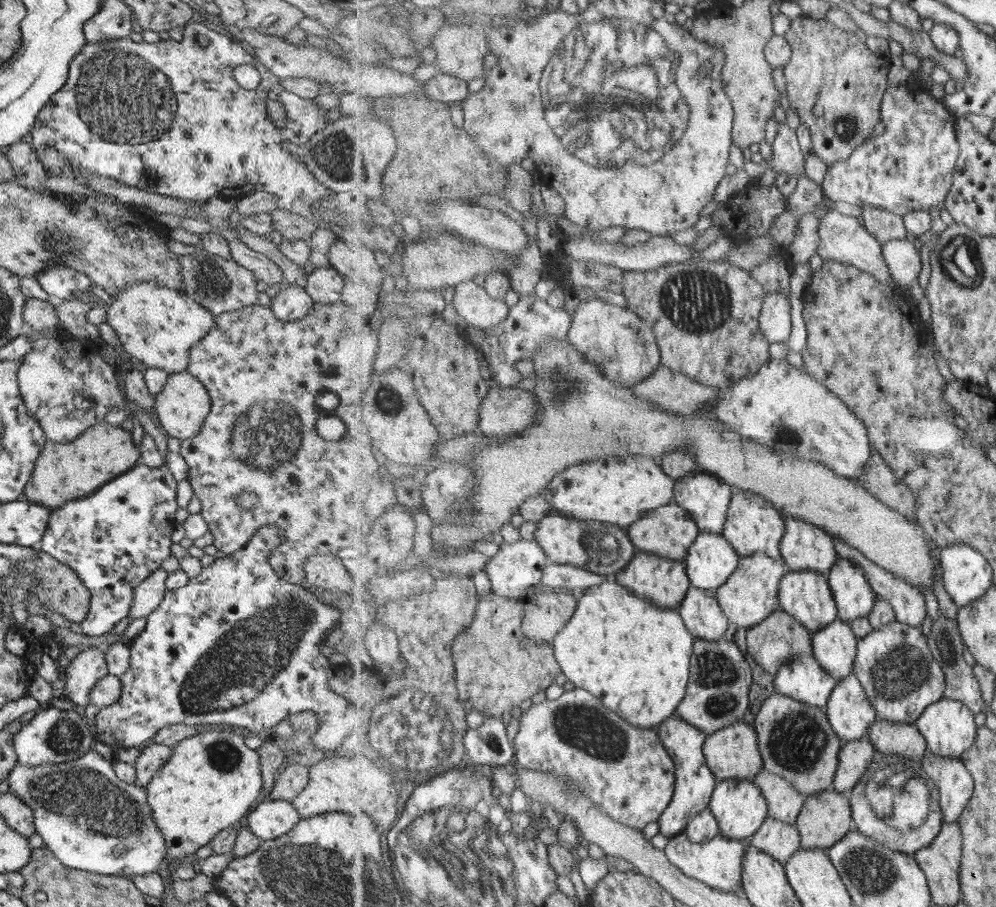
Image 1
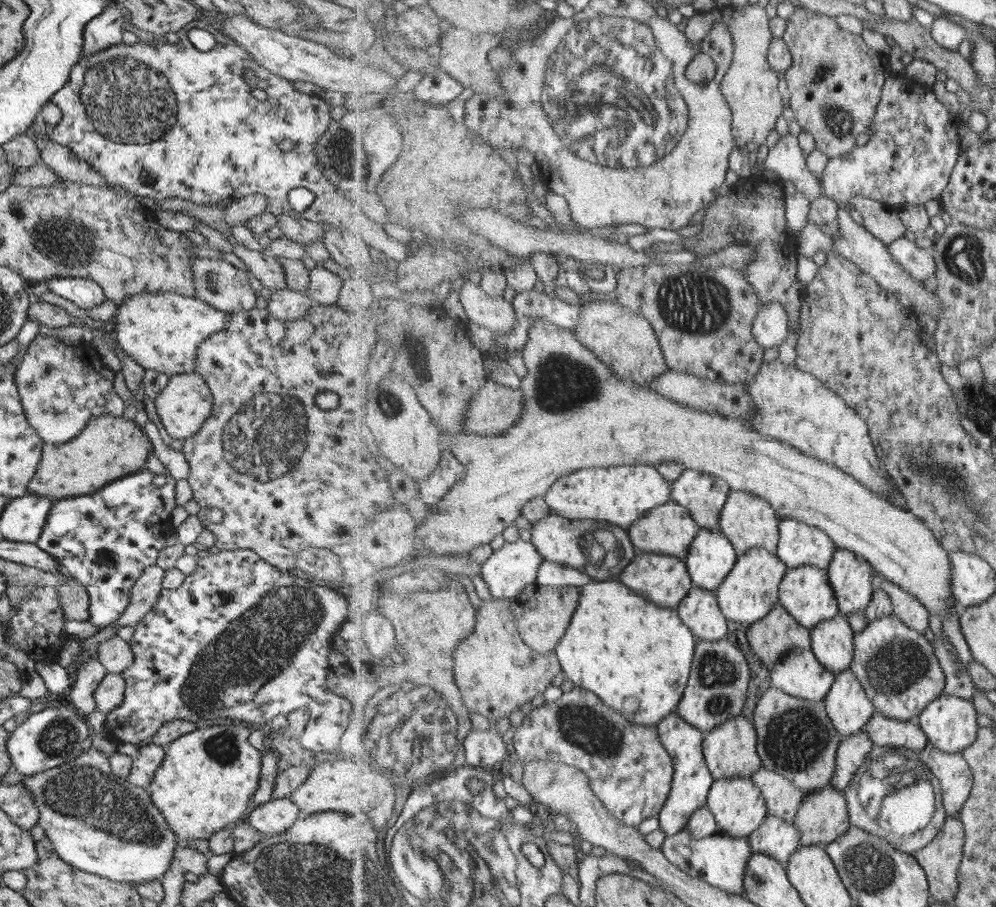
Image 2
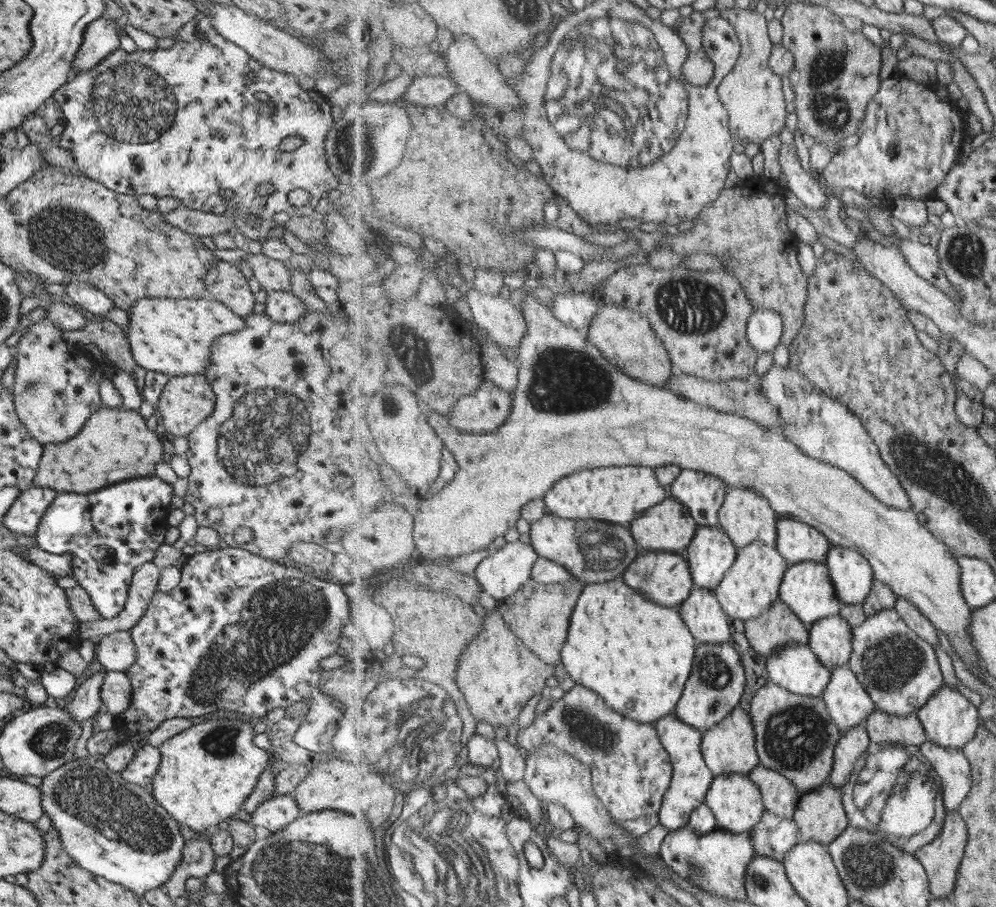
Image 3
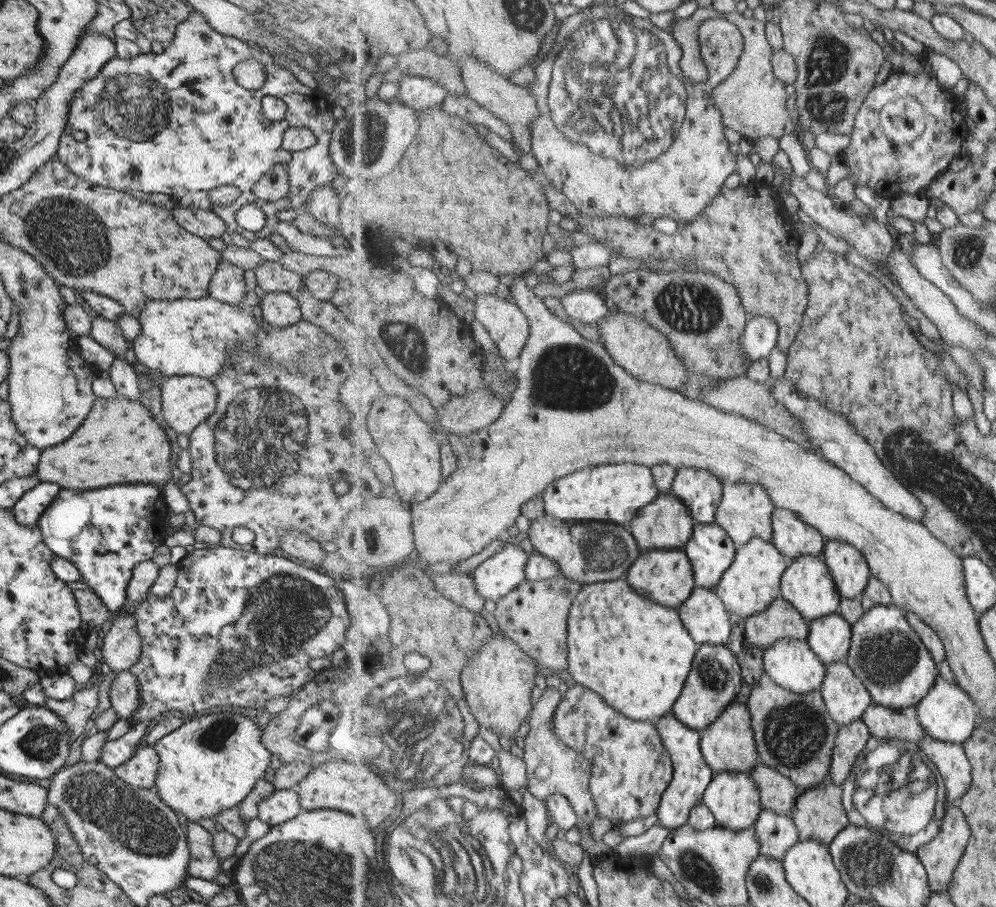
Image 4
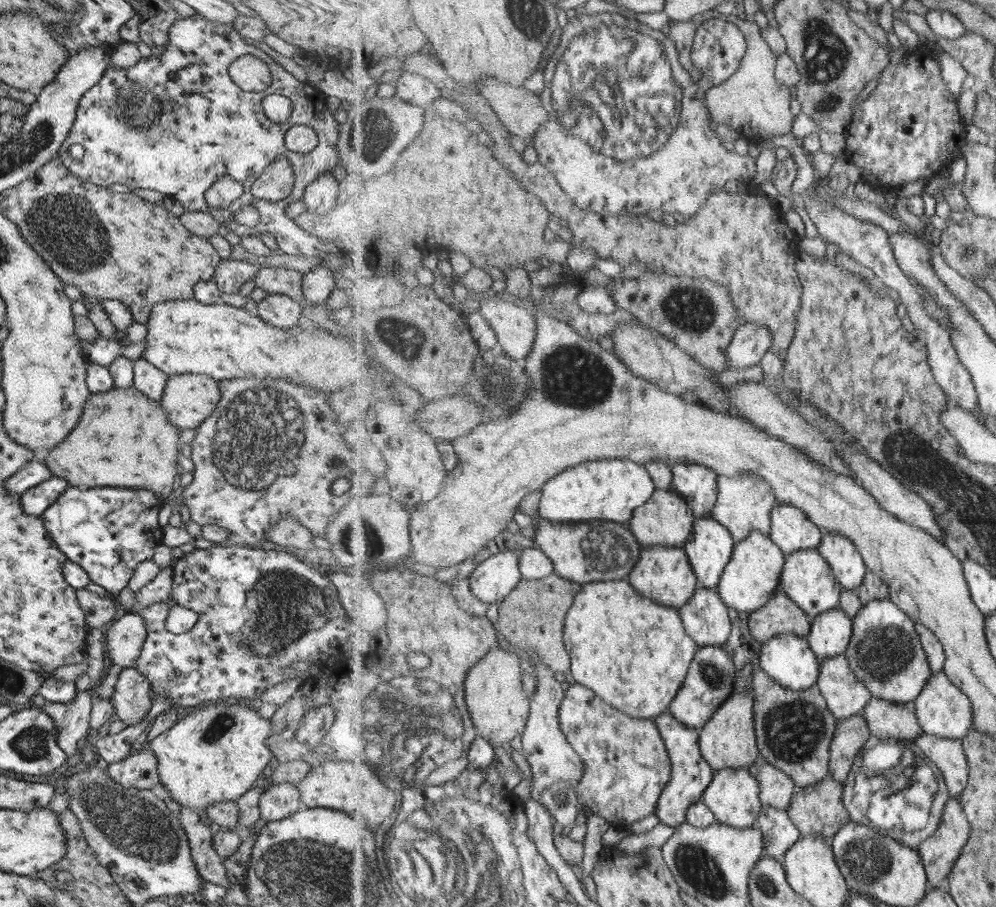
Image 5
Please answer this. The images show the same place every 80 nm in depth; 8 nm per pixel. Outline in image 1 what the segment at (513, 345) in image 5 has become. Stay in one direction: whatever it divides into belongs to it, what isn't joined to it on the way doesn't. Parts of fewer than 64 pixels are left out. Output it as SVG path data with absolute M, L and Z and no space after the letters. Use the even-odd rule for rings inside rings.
M472 280L459 282L454 291L454 308L467 324L488 330L508 319L510 307L505 300L495 298Z

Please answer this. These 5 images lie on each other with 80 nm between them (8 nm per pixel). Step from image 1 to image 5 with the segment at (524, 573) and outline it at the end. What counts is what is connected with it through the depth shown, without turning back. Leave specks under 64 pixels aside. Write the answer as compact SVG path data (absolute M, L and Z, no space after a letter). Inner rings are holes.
M494 552L470 576L474 595L486 603L499 604L509 596L522 579L519 552Z

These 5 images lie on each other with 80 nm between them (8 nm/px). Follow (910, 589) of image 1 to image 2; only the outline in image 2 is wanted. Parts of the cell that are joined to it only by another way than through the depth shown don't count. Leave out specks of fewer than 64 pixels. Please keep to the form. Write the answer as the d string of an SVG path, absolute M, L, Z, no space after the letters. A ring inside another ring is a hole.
M875 572L876 588L882 588L892 596L894 614L905 622L911 629L916 629L921 635L925 635L925 630L929 628L929 609L907 589L901 585L887 580Z

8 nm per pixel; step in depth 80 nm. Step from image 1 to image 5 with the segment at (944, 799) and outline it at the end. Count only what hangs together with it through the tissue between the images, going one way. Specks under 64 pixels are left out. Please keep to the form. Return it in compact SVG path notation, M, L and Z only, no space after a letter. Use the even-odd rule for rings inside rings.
M924 732L915 739L915 743L943 774L950 796L959 799L968 787L970 774L962 741Z

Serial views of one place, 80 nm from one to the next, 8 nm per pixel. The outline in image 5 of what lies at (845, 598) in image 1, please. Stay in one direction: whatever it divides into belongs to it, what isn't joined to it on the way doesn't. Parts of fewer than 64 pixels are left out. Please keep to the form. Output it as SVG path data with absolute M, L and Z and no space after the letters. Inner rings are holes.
M827 534L818 549L828 560L843 589L858 589L863 584L868 565L852 540L841 534Z

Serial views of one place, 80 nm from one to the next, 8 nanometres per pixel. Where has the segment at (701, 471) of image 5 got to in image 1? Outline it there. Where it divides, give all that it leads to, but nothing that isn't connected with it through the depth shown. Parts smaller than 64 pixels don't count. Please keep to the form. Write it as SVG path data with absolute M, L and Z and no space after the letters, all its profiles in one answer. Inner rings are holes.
M690 472L677 479L674 502L691 513L700 532L720 534L728 519L735 490L723 479L707 472Z

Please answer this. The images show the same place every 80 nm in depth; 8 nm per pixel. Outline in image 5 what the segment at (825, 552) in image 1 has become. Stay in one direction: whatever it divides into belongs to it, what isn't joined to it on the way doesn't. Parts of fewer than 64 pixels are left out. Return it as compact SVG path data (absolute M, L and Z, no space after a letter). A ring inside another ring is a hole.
M781 502L772 510L770 536L787 557L803 549L818 549L824 535L801 508Z

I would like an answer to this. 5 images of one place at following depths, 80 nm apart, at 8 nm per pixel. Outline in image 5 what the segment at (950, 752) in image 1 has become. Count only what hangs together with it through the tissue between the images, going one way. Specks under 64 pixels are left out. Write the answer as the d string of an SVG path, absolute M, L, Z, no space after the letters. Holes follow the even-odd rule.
M944 672L934 674L924 692L914 701L916 715L925 733L941 738L964 739L974 727L972 702Z

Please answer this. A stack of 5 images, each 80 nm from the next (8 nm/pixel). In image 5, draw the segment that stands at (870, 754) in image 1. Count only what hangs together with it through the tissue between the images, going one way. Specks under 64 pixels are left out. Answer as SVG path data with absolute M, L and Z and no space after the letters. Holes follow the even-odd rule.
M863 713L839 720L830 752L830 777L843 782L852 772L859 751L867 744L871 728Z

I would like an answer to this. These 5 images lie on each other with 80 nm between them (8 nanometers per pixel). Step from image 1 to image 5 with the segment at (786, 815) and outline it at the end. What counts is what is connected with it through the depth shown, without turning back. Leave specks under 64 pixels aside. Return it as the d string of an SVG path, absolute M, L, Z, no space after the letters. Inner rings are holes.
M767 762L753 764L749 770L753 777L760 781L762 804L787 811L799 790L796 781L789 777L789 774Z

